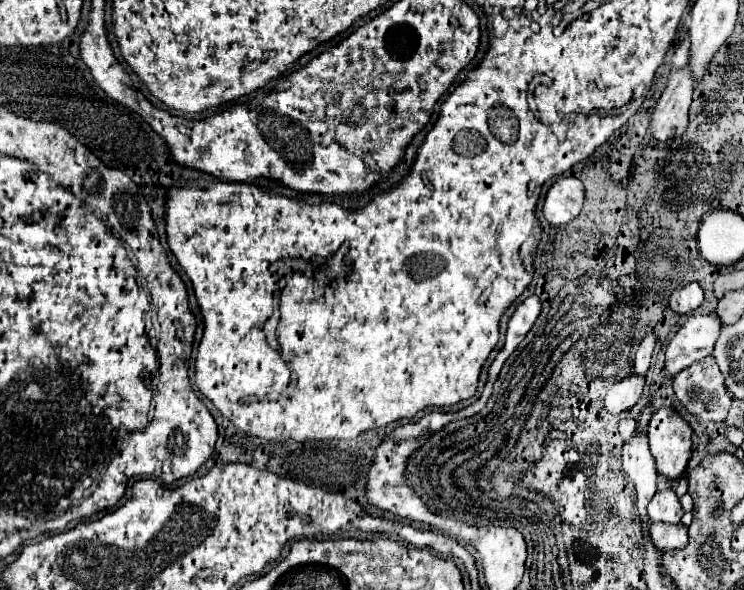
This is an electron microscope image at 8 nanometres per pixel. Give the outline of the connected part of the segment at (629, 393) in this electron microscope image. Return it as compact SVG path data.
M634 372L628 374L624 380L612 384L612 388L608 390L606 400L604 400L606 410L612 414L628 412L640 398L642 388L644 388L644 376L638 376Z

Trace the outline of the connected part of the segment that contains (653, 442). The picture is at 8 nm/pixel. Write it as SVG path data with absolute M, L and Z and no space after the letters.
M660 408L650 418L648 436L658 474L676 480L686 470L692 452L690 424L674 408Z

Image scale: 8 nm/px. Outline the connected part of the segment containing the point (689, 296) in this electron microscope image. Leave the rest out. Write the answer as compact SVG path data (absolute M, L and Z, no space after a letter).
M690 282L684 288L672 292L670 296L670 308L678 314L688 314L696 310L704 302L704 292L698 282Z

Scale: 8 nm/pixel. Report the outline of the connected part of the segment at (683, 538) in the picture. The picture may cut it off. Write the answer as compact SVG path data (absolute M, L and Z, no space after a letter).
M656 522L650 524L648 534L650 534L650 542L656 550L666 552L672 548L684 548L688 544L688 528L684 524L664 524L664 522Z

